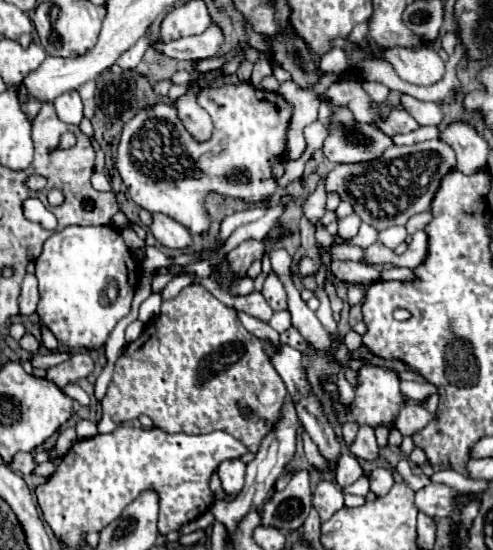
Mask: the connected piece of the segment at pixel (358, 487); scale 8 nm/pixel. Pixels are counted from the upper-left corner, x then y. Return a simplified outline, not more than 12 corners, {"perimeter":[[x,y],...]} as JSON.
{"perimeter":[[358,478],[352,486],[344,488],[348,494],[366,496],[368,478]]}

